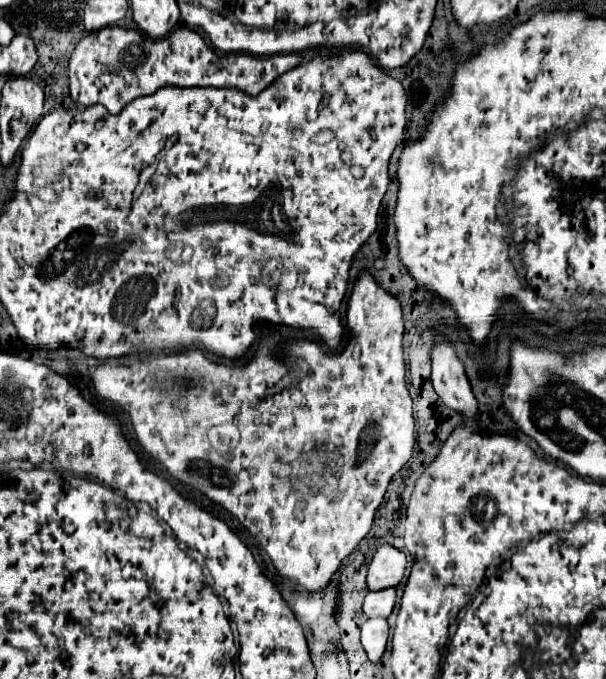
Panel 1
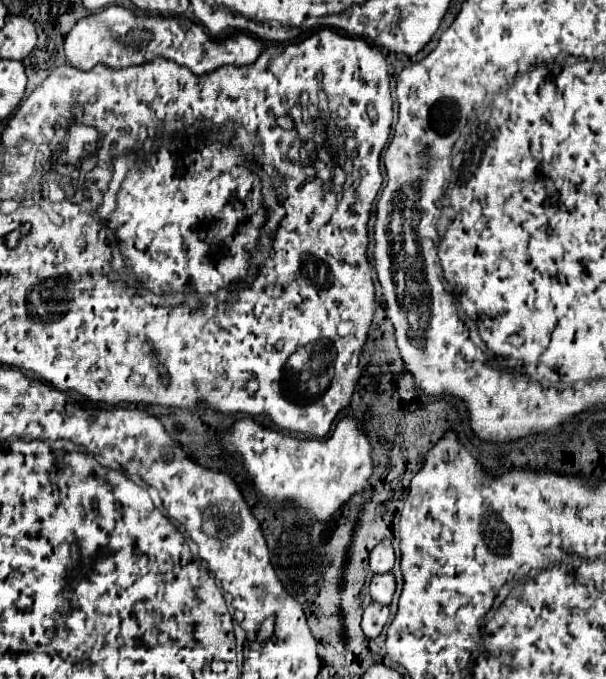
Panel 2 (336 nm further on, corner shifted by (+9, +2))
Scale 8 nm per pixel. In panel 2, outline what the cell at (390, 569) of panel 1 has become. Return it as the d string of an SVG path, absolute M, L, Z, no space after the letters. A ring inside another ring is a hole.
M385 539L371 551L369 567L373 573L387 573L393 569L393 565L395 565L395 551L393 551L391 541Z

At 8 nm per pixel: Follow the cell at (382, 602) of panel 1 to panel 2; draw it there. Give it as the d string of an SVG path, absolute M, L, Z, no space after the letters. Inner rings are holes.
M393 573L373 575L371 579L371 597L373 601L381 601L383 605L389 605L395 595L395 577Z

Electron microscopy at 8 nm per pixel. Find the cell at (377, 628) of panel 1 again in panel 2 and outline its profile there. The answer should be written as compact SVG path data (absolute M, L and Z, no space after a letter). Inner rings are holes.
M373 601L363 613L363 633L367 637L377 637L389 619L389 607Z

